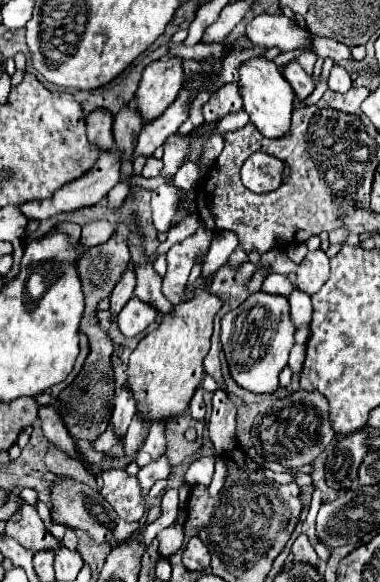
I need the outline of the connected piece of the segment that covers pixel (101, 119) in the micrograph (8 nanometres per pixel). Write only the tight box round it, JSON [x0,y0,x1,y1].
[86,111,112,151]

